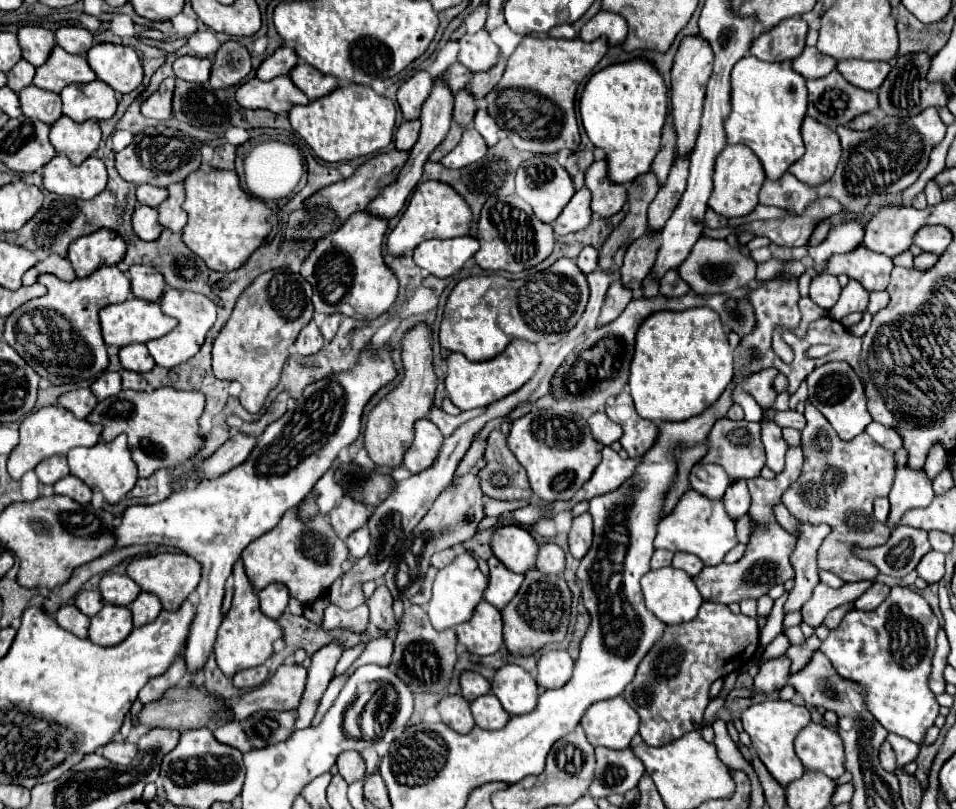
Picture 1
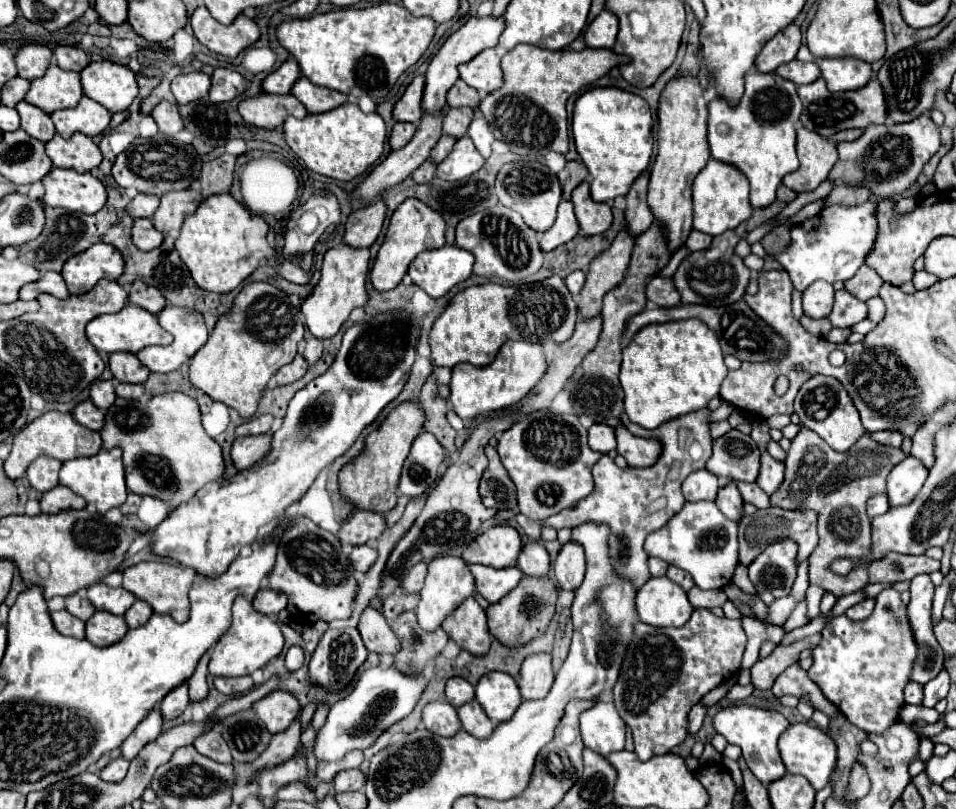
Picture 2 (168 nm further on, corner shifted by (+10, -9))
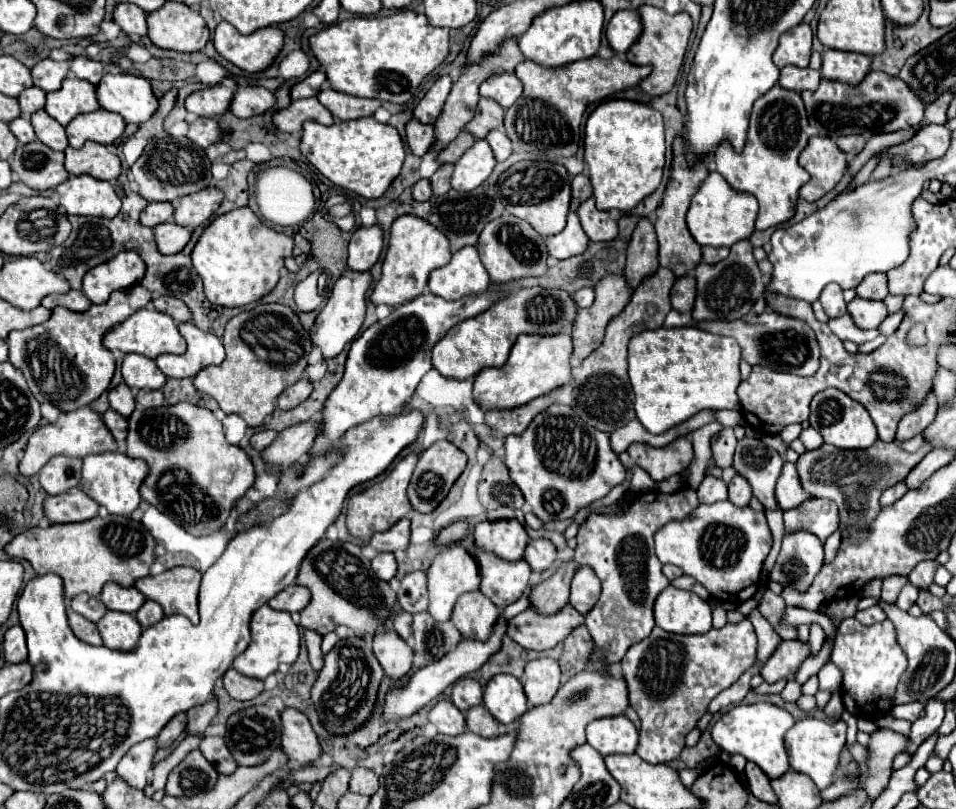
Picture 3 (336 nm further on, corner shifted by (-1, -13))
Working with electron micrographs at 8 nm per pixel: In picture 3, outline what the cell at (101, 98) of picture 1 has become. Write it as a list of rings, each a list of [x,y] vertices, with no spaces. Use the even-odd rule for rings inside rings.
[[[98,109],[94,113],[78,115],[66,127],[70,147],[80,149],[86,141],[96,141],[102,145],[112,145],[124,133],[126,121],[118,113]]]

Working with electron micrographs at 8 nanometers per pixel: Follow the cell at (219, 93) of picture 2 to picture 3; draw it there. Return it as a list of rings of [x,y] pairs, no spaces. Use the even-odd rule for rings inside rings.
[[[238,87],[230,111],[236,117],[252,117],[270,111],[276,105],[276,95],[264,87]]]

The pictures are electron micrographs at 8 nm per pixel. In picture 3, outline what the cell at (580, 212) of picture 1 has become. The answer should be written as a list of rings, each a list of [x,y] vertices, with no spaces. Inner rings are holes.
[[[572,211],[568,213],[568,223],[566,223],[564,231],[558,233],[558,235],[546,237],[548,253],[554,259],[568,259],[568,257],[574,257],[578,253],[584,253],[584,249],[588,247],[588,243],[590,243],[590,239],[582,231],[578,215],[572,213]]]

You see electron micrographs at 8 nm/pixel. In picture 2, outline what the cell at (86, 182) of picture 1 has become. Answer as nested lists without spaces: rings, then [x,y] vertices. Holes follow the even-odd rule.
[[[51,169],[43,177],[43,203],[51,207],[63,207],[69,211],[97,213],[105,201],[105,185],[91,173],[77,173],[73,169]]]

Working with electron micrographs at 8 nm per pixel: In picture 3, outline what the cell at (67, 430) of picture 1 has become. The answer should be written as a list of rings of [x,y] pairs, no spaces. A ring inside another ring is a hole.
[[[82,407],[80,411],[60,413],[56,423],[50,423],[46,427],[38,427],[30,439],[24,453],[24,459],[20,461],[20,473],[26,477],[32,477],[38,473],[38,469],[54,455],[70,455],[70,457],[86,457],[92,453],[104,453],[104,451],[116,451],[116,441],[108,427],[102,421],[102,415],[96,413],[90,407]]]

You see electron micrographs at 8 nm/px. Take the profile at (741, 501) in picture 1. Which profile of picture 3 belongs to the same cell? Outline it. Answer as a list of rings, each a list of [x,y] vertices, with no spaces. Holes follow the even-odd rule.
[[[734,475],[734,479],[728,483],[728,501],[732,501],[736,507],[746,507],[750,503],[750,497],[750,483],[742,475]]]

